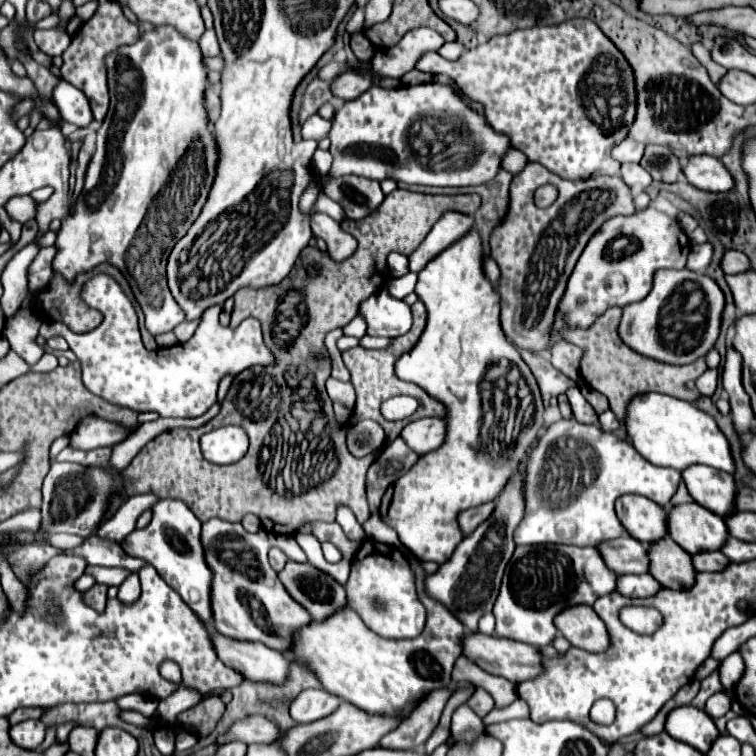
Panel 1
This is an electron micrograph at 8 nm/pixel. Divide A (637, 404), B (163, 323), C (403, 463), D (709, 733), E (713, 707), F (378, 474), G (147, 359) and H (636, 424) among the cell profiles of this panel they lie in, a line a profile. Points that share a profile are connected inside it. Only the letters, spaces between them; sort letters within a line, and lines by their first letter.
A H
B
C F
D
E
G

